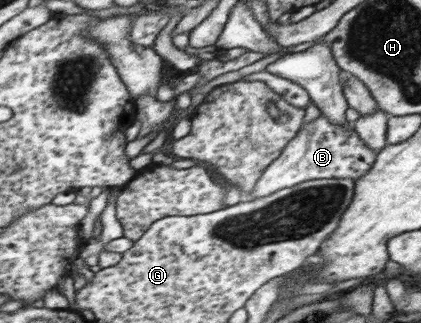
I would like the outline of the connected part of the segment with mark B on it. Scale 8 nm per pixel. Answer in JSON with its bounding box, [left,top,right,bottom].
[241,115,377,201]

